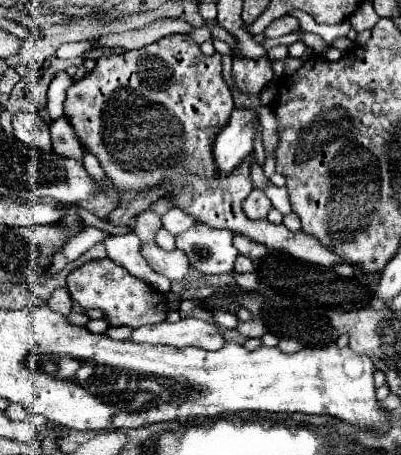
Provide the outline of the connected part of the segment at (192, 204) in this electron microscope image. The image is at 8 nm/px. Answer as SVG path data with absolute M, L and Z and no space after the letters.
M171 34L139 50L101 56L97 60L97 68L83 80L73 82L73 86L67 90L63 108L77 140L87 148L87 152L97 156L107 178L119 192L137 194L161 188L161 198L167 200L171 208L179 208L193 216L197 224L227 228L233 234L247 236L249 240L267 246L269 250L287 252L289 256L309 264L331 266L341 262L339 256L323 248L313 236L301 230L291 232L283 224L275 226L269 220L247 218L243 212L243 200L253 190L251 166L255 162L255 152L251 152L245 162L241 162L241 170L237 170L237 174L229 174L229 178L213 178L213 140L229 122L233 110L233 94L221 74L221 54L205 56L191 36Z

